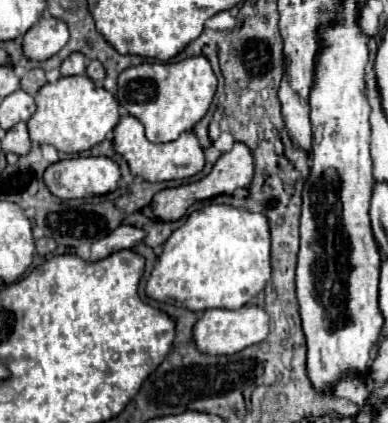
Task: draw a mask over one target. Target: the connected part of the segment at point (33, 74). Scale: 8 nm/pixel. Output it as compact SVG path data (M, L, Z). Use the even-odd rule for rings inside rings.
M33 68L33 70L25 72L25 76L21 78L21 88L31 96L35 96L43 84L47 84L47 80L45 80L45 72L41 68Z

